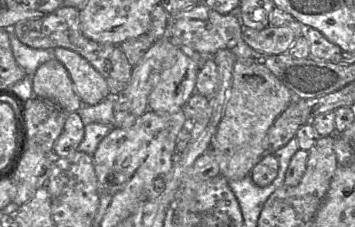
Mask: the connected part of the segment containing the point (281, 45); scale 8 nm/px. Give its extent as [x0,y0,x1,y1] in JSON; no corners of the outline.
[242,20,310,55]

